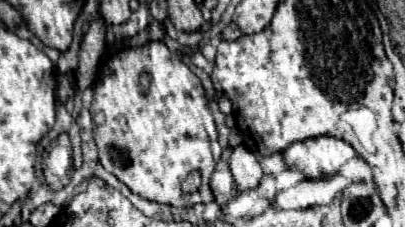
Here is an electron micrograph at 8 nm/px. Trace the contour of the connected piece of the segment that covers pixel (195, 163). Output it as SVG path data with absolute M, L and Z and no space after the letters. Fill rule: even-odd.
M149 42L141 48L129 48L111 56L99 68L93 90L95 90L95 96L91 104L91 114L95 120L95 140L99 146L99 160L105 166L105 170L115 174L133 194L139 194L145 200L153 200L153 202L169 204L177 208L195 204L191 200L193 196L183 196L181 182L185 180L187 174L191 174L193 170L199 170L201 174L199 198L201 202L213 200L213 194L209 188L209 178L215 170L211 140L217 140L217 130L215 130L211 110L207 106L205 90L199 78L177 56L173 56L163 42ZM141 72L151 74L151 84L147 94L143 94L139 86Z

